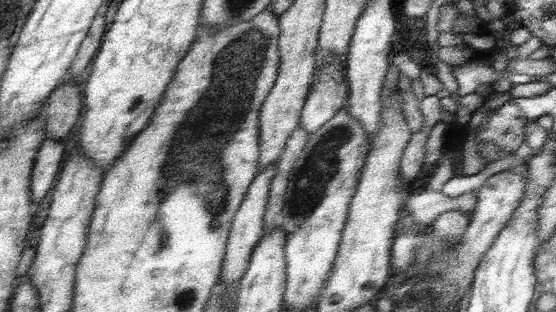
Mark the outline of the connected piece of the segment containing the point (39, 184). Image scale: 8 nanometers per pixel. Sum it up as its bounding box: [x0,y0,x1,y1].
[31,138,64,205]

